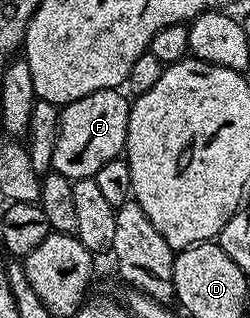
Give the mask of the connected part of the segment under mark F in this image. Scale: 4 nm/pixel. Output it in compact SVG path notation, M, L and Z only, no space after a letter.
M116 88L96 90L76 102L65 105L58 117L58 137L56 150L52 154L53 171L60 173L69 180L88 180L100 170L100 166L108 166L108 162L119 159L123 155L128 134L128 118L130 117L131 101L122 97L123 93Z

